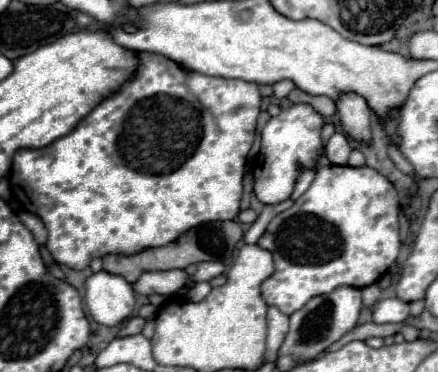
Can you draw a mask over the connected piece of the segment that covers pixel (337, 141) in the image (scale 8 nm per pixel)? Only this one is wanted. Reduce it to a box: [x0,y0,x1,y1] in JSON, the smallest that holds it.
[325,132,351,166]

